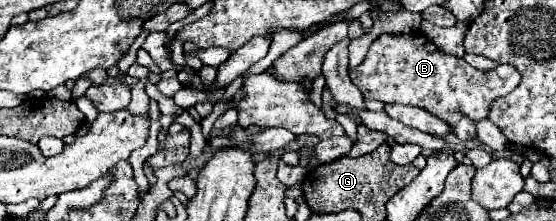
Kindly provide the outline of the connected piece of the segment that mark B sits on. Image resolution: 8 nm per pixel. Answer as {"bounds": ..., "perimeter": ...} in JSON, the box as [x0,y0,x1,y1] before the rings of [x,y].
{"bounds":[349,31,521,141],"perimeter":[[[421,31],[401,33],[401,35],[381,35],[377,37],[367,57],[357,69],[349,69],[349,77],[359,87],[365,99],[377,99],[381,103],[403,103],[427,109],[435,117],[451,125],[451,133],[461,141],[477,137],[475,125],[485,119],[489,105],[515,89],[521,75],[511,65],[497,65],[493,71],[479,71],[471,67],[465,59],[447,55],[439,51]]]}

